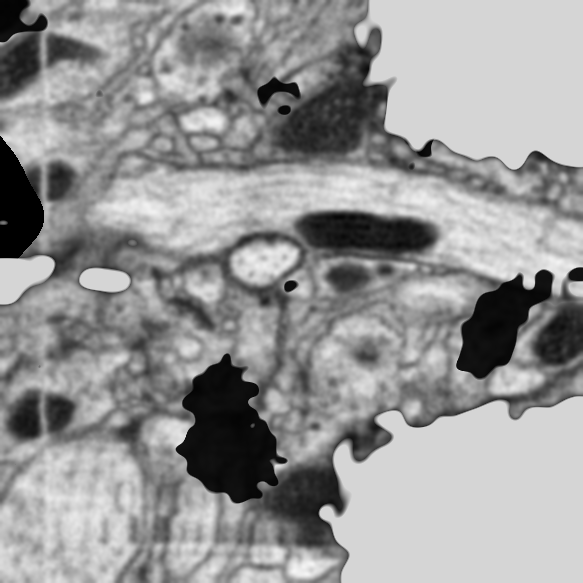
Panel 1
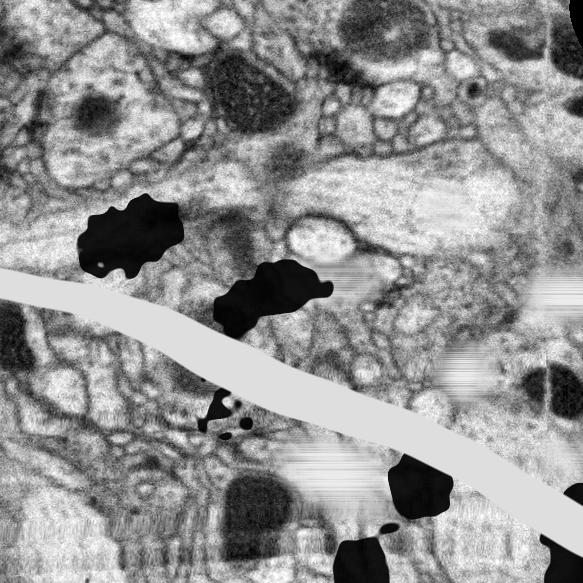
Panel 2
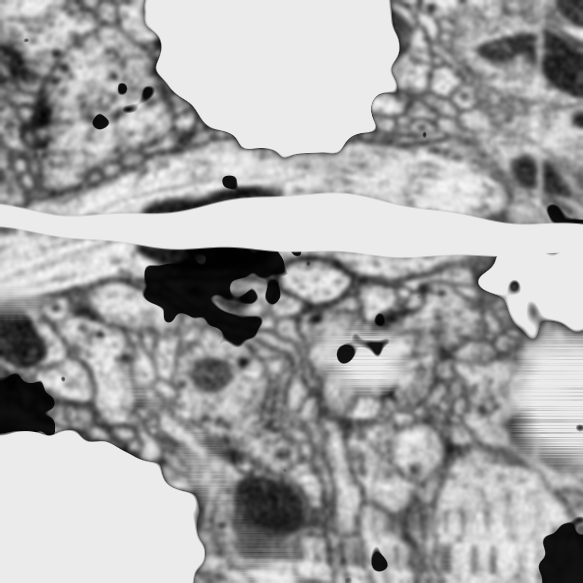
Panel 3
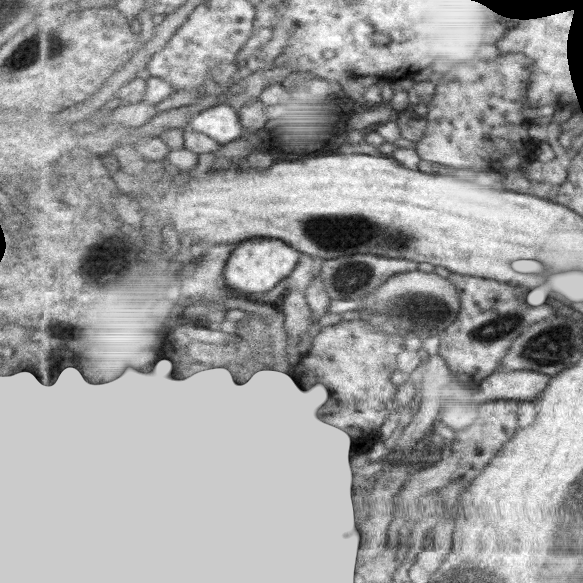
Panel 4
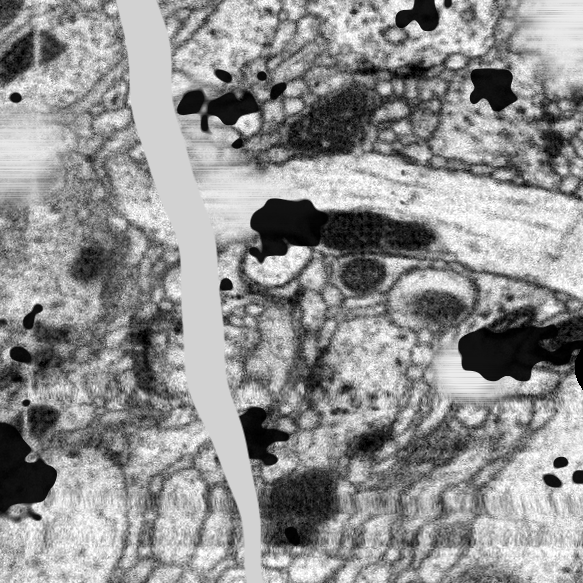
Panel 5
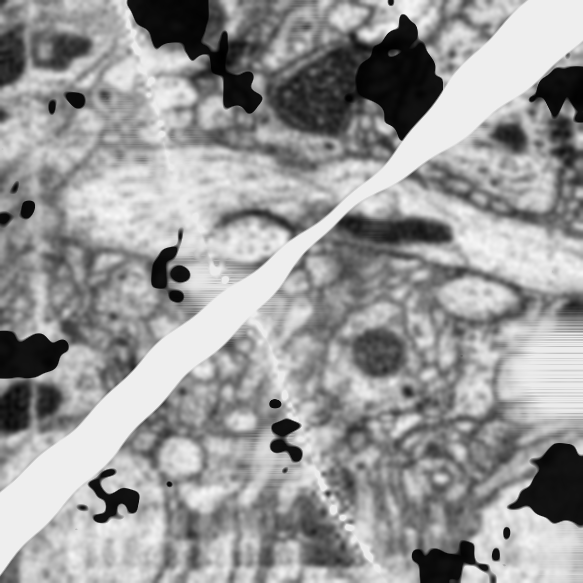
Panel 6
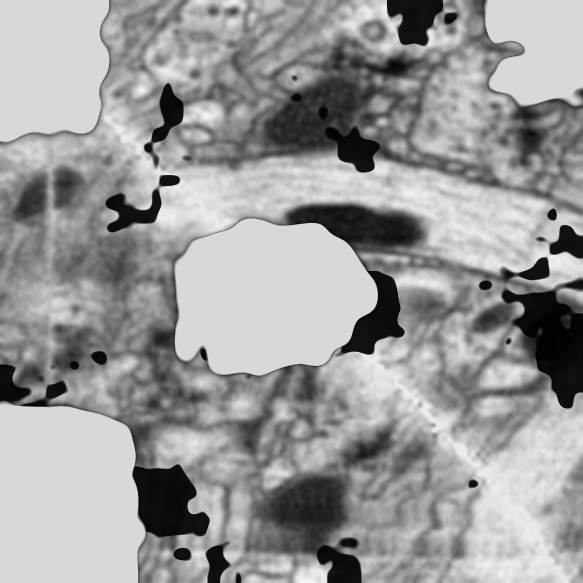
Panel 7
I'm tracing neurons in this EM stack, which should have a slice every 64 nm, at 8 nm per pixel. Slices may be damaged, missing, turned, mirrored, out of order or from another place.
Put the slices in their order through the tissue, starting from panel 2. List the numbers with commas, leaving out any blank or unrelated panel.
2, 6, 3, 1, 7, 5, 4

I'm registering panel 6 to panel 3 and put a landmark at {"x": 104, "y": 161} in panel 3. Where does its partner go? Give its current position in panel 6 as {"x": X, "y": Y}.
{"x": 492, "y": 187}

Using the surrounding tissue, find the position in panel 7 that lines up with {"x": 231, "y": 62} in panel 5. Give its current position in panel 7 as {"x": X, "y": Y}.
{"x": 195, "y": 62}

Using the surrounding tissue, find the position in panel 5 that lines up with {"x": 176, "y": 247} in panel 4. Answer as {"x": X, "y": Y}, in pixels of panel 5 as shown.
{"x": 160, "y": 251}

